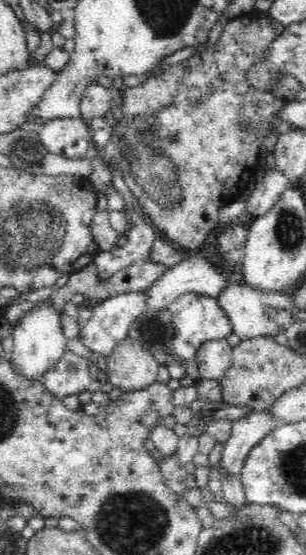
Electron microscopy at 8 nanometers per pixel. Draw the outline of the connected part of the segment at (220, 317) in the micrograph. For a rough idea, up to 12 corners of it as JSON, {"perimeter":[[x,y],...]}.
{"perimeter":[[215,297],[171,303],[166,353],[188,364],[206,342],[233,333]]}

